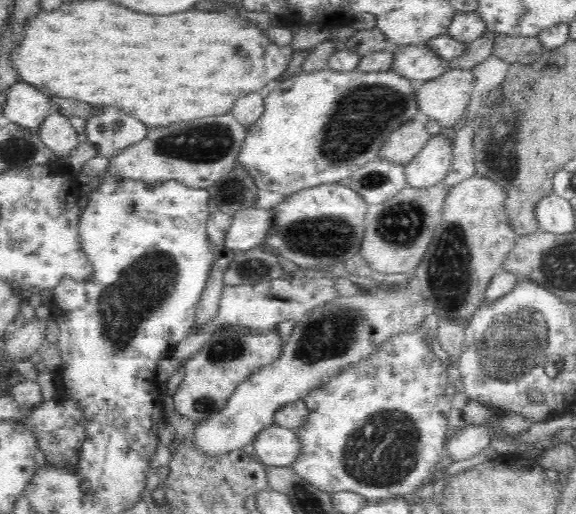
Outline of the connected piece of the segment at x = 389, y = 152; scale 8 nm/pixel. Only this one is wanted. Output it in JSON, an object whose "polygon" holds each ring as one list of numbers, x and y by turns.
{"polygon":[[417,118,398,126,383,142,379,158,390,162,410,162,426,146,430,134,424,128,424,119]]}

